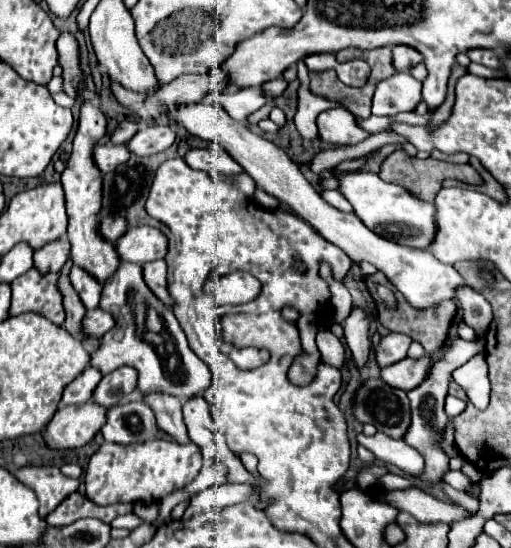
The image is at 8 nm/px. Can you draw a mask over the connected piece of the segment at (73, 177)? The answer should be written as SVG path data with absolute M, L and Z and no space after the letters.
M83 100L79 130L73 140L73 152L71 152L71 158L69 158L63 174L61 174L65 206L67 206L67 216L69 216L67 236L71 242L71 258L75 262L75 266L83 268L93 278L97 278L97 282L101 286L107 284L109 278L119 268L119 258L117 258L115 246L109 242L103 242L101 236L97 234L97 226L99 226L97 210L101 210L101 172L97 170L97 166L93 166L91 150L105 136L105 124L107 122L105 122L105 116L101 114L101 110L93 102Z

